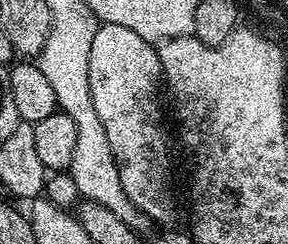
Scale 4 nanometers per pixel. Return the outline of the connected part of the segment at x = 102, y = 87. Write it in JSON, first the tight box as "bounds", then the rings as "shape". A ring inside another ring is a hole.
{"bounds":[88,23,174,225],"shape":[[[102,23],[96,29],[96,37],[92,40],[92,53],[88,56],[88,89],[92,89],[92,105],[96,105],[96,113],[100,116],[100,125],[104,125],[104,134],[108,136],[108,145],[112,145],[112,157],[116,161],[116,169],[120,173],[120,185],[124,185],[124,193],[128,193],[128,201],[132,201],[132,205],[136,205],[136,209],[143,211],[150,220],[155,224],[164,223],[160,225],[166,225],[170,218],[174,215],[174,195],[170,192],[170,147],[166,144],[166,131],[162,128],[162,111],[158,108],[158,87],[160,91],[160,84],[163,82],[162,78],[162,66],[158,60],[158,52],[155,44],[150,43],[144,37],[140,37],[140,33],[132,33],[132,29],[127,29],[125,25],[112,25],[111,23]]]}

